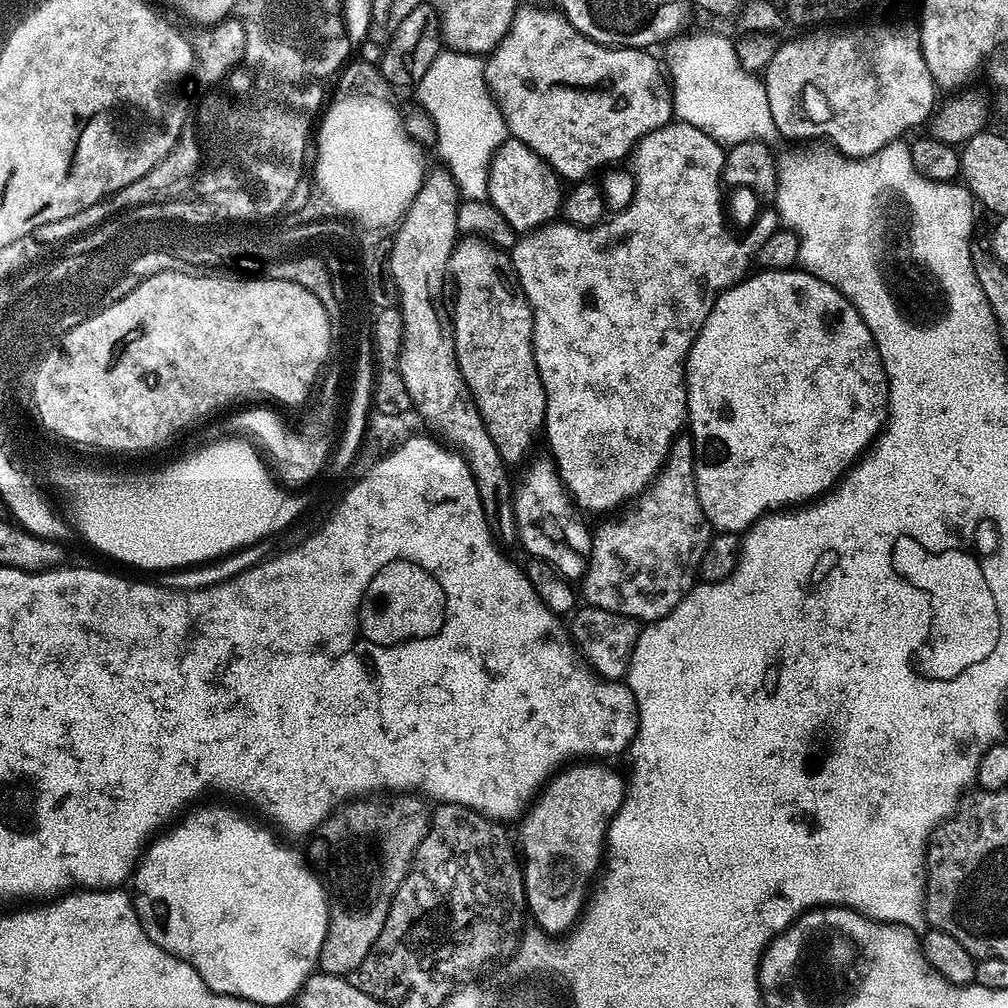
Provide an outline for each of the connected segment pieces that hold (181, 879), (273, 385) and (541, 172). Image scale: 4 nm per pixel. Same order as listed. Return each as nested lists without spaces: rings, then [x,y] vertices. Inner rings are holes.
[[[200,808],[193,816],[187,816],[185,815],[167,834],[157,835],[145,847],[136,870],[130,877],[132,904],[136,908],[142,930],[146,930],[150,942],[154,942],[162,950],[174,954],[182,962],[194,966],[194,970],[198,970],[202,982],[206,982],[206,986],[210,986],[210,990],[227,996],[236,996],[239,1000],[249,1000],[257,1006],[286,1003],[291,996],[293,999],[297,995],[305,977],[317,967],[322,942],[326,938],[328,899],[324,896],[320,877],[312,871],[301,853],[299,856],[298,853],[276,844],[275,838],[267,832],[267,830],[269,831],[267,827],[259,828],[258,825],[243,820],[238,813],[231,812],[228,808]],[[216,952],[220,952],[220,964],[224,964],[224,960],[228,960],[228,956],[224,956],[224,952],[232,952],[232,968],[256,968],[256,976],[252,976],[252,972],[240,972],[240,976],[216,976]]]
[[[196,270],[154,274],[142,281],[120,301],[114,302],[109,308],[103,308],[101,312],[89,315],[87,320],[59,337],[60,349],[52,353],[49,351],[39,361],[34,378],[36,415],[43,431],[45,428],[46,431],[53,432],[64,440],[73,440],[74,443],[85,446],[111,445],[117,448],[134,448],[155,443],[161,436],[167,436],[168,432],[172,432],[172,429],[191,429],[191,424],[195,420],[208,415],[211,417],[213,415],[211,412],[215,408],[220,408],[223,404],[232,404],[239,396],[252,396],[257,392],[260,396],[272,396],[280,404],[302,403],[301,405],[309,399],[321,375],[320,367],[323,366],[324,359],[332,348],[332,338],[334,339],[334,324],[315,291],[309,285],[298,285],[289,279],[249,278],[237,283],[225,281],[217,274],[210,276],[199,276],[199,274],[200,272]]]
[[[508,138],[496,147],[492,165],[488,168],[488,200],[517,233],[527,234],[533,228],[540,228],[557,219],[562,208],[560,184],[561,177],[522,141]]]

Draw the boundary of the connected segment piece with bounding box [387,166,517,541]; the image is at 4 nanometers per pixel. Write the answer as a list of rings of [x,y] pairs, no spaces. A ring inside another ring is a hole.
[[[439,167],[425,175],[414,202],[410,202],[410,210],[406,210],[400,228],[391,240],[390,255],[387,257],[390,280],[400,291],[398,307],[404,315],[400,373],[412,399],[415,415],[426,420],[433,433],[441,432],[436,434],[443,437],[467,462],[493,533],[501,541],[515,541],[516,515],[512,512],[514,480],[508,477],[509,465],[498,454],[486,430],[456,357],[456,326],[450,307],[450,269],[452,252],[460,232],[462,197],[452,173],[447,167]]]

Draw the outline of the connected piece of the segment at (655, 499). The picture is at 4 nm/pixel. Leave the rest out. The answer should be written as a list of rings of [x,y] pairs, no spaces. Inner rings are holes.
[[[681,434],[673,440],[664,465],[631,504],[632,508],[626,509],[620,520],[608,520],[594,528],[592,550],[587,555],[588,569],[582,577],[582,600],[585,605],[631,616],[637,622],[651,622],[670,614],[670,610],[674,610],[674,606],[678,606],[697,583],[702,554],[714,535],[714,529],[702,510],[702,502],[698,502],[696,451],[691,435]]]

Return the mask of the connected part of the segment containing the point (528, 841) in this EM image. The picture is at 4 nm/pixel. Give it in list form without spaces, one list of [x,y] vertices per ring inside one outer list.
[[[576,762],[571,766],[565,767],[556,773],[547,784],[544,785],[542,791],[531,801],[530,807],[527,809],[526,815],[519,821],[520,824],[520,840],[518,836],[518,844],[522,849],[522,871],[524,874],[524,899],[526,901],[527,911],[532,911],[532,916],[537,927],[543,929],[549,934],[562,934],[566,932],[579,919],[582,907],[586,902],[586,891],[589,889],[590,880],[588,878],[597,873],[599,864],[602,860],[602,847],[605,845],[608,835],[608,823],[614,818],[614,814],[622,806],[624,801],[624,786],[626,783],[623,775],[619,776],[612,768],[607,768],[604,762]]]

